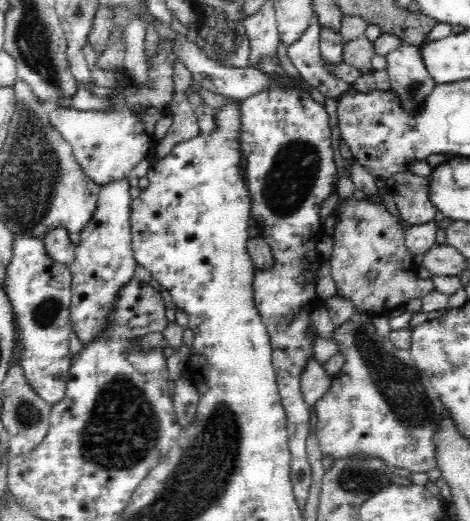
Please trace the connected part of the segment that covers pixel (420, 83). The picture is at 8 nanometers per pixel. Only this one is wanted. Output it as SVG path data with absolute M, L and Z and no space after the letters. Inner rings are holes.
M401 43L397 49L384 56L387 60L390 90L399 96L405 112L418 112L437 84L428 74L420 47Z

